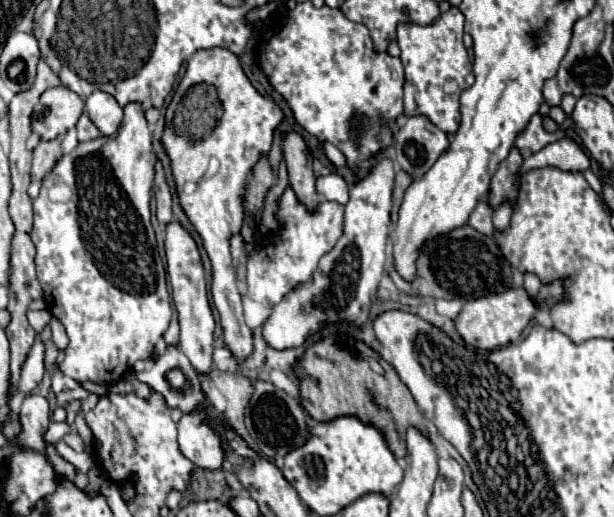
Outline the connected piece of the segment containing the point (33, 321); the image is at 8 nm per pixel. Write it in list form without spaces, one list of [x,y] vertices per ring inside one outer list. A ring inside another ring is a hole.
[[[44,308],[44,310],[28,310],[26,312],[26,318],[28,318],[28,322],[30,322],[30,326],[36,330],[36,332],[40,332],[48,322],[50,322],[50,318],[52,318],[52,314]]]

